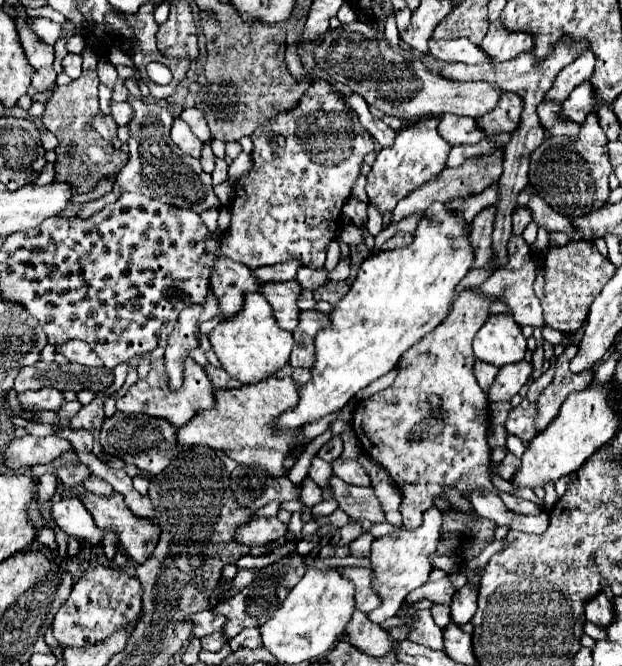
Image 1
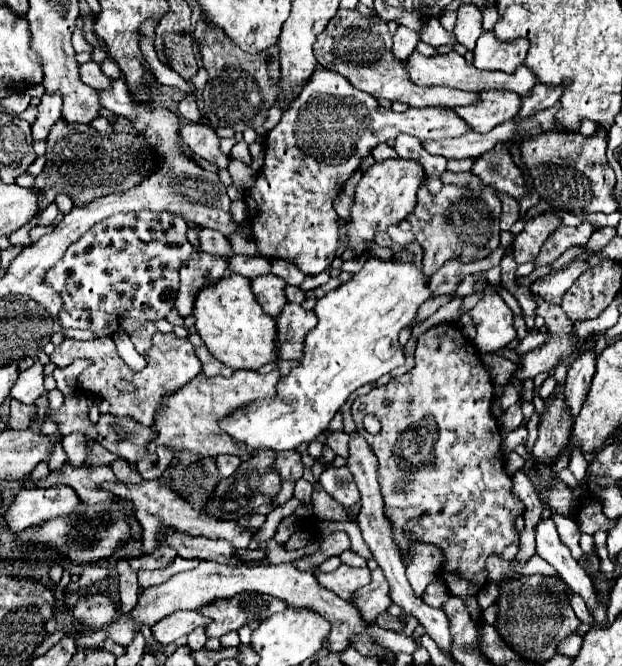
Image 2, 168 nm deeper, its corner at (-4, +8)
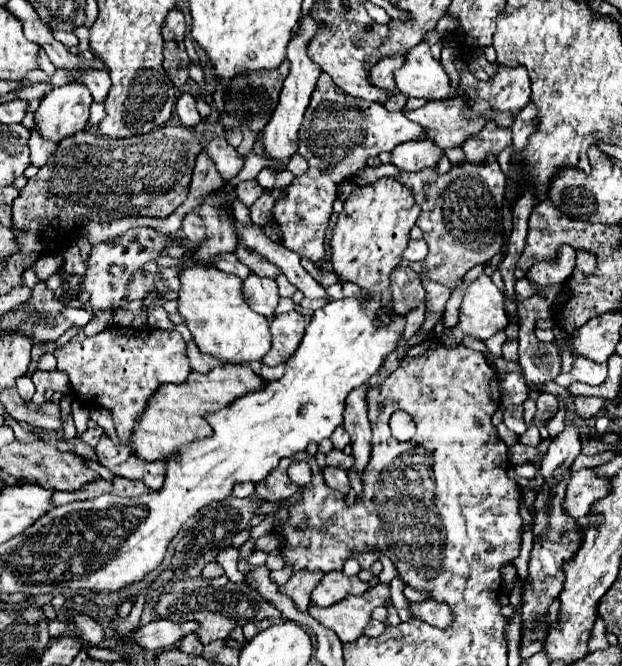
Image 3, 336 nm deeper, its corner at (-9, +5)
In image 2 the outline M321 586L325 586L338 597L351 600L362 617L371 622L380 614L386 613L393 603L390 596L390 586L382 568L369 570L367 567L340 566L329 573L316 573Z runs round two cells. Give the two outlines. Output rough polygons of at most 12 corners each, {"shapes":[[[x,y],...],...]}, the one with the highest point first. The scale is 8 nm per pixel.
{"shapes":[[[340,566],[316,573],[321,586],[351,600],[371,581],[367,567]],[[382,568],[351,602],[367,622],[387,612],[393,602]]]}

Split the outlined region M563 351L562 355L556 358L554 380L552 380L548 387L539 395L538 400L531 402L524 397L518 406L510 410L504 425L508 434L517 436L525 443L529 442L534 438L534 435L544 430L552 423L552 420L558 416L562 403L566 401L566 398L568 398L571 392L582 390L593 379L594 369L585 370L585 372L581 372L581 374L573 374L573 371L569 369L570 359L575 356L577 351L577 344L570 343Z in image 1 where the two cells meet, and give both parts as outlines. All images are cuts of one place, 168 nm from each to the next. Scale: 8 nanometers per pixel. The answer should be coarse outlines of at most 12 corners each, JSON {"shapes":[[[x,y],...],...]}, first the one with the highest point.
{"shapes":[[[577,344],[556,358],[554,380],[539,395],[536,430],[558,416],[571,392],[593,379],[594,369],[573,374]],[[524,397],[510,410],[508,434],[527,443],[538,433],[536,403]]]}

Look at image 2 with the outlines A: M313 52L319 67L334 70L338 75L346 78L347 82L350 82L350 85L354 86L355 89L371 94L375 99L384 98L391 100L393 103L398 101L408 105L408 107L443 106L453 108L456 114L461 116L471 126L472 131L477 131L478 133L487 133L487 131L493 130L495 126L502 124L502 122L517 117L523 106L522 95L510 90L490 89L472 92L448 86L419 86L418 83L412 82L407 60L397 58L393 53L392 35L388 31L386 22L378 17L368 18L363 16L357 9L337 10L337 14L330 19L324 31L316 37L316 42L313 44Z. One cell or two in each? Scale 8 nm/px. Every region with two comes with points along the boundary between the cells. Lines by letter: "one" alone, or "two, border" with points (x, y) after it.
A: two, border (479, 92), (480, 100), (476, 104), (460, 105), (453, 108)

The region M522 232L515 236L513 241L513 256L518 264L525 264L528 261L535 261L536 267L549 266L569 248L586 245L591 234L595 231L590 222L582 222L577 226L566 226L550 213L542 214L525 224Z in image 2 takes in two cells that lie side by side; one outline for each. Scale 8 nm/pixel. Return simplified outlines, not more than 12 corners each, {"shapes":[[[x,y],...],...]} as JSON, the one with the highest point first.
{"shapes":[[[550,213],[525,224],[513,241],[518,264],[538,257],[560,227]],[[587,221],[560,227],[544,241],[536,267],[569,248],[586,245],[594,231]]]}

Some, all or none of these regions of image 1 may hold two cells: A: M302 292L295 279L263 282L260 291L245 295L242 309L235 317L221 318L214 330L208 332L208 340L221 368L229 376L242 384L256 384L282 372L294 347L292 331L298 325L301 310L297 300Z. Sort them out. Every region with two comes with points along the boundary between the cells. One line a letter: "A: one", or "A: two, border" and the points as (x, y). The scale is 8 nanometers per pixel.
A: two, border (258, 292), (269, 304), (274, 320), (281, 327), (291, 332)

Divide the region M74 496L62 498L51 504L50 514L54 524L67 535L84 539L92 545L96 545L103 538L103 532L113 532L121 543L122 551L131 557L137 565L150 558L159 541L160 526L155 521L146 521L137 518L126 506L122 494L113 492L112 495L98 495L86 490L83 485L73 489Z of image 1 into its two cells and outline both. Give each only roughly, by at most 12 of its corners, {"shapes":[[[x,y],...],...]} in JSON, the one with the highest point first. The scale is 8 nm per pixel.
{"shapes":[[[73,489],[99,530],[137,565],[157,547],[158,523],[134,516],[122,494]],[[76,495],[51,504],[54,524],[94,546],[103,538]]]}

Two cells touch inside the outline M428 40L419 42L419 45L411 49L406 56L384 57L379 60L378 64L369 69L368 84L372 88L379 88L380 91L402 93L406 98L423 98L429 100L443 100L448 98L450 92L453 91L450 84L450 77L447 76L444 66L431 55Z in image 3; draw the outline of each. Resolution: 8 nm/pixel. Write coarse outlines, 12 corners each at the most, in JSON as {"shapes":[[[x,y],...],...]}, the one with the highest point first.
{"shapes":[[[428,40],[392,74],[407,99],[443,100],[453,91]],[[406,56],[384,57],[369,69],[368,84],[395,93],[392,74]]]}

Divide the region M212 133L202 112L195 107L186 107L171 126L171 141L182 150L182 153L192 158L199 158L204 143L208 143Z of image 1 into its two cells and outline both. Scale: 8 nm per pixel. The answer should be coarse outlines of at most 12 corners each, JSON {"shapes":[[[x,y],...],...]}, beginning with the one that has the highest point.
{"shapes":[[[186,107],[179,118],[184,120],[192,133],[208,143],[212,133],[202,112]],[[179,117],[171,141],[182,153],[200,159],[204,143]]]}

